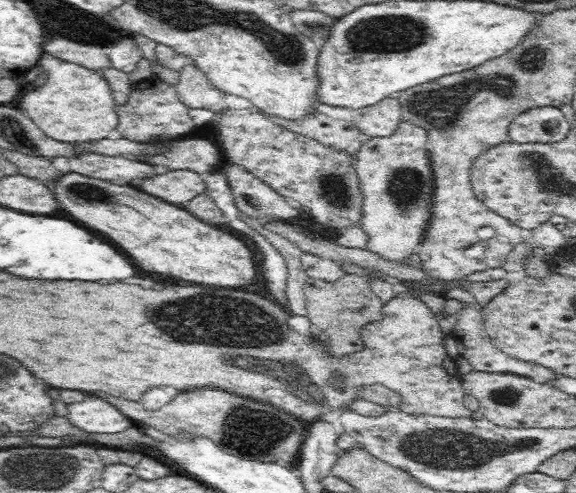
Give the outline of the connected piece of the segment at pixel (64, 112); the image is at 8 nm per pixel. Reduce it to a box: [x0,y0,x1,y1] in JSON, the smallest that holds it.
[19,56,119,142]

